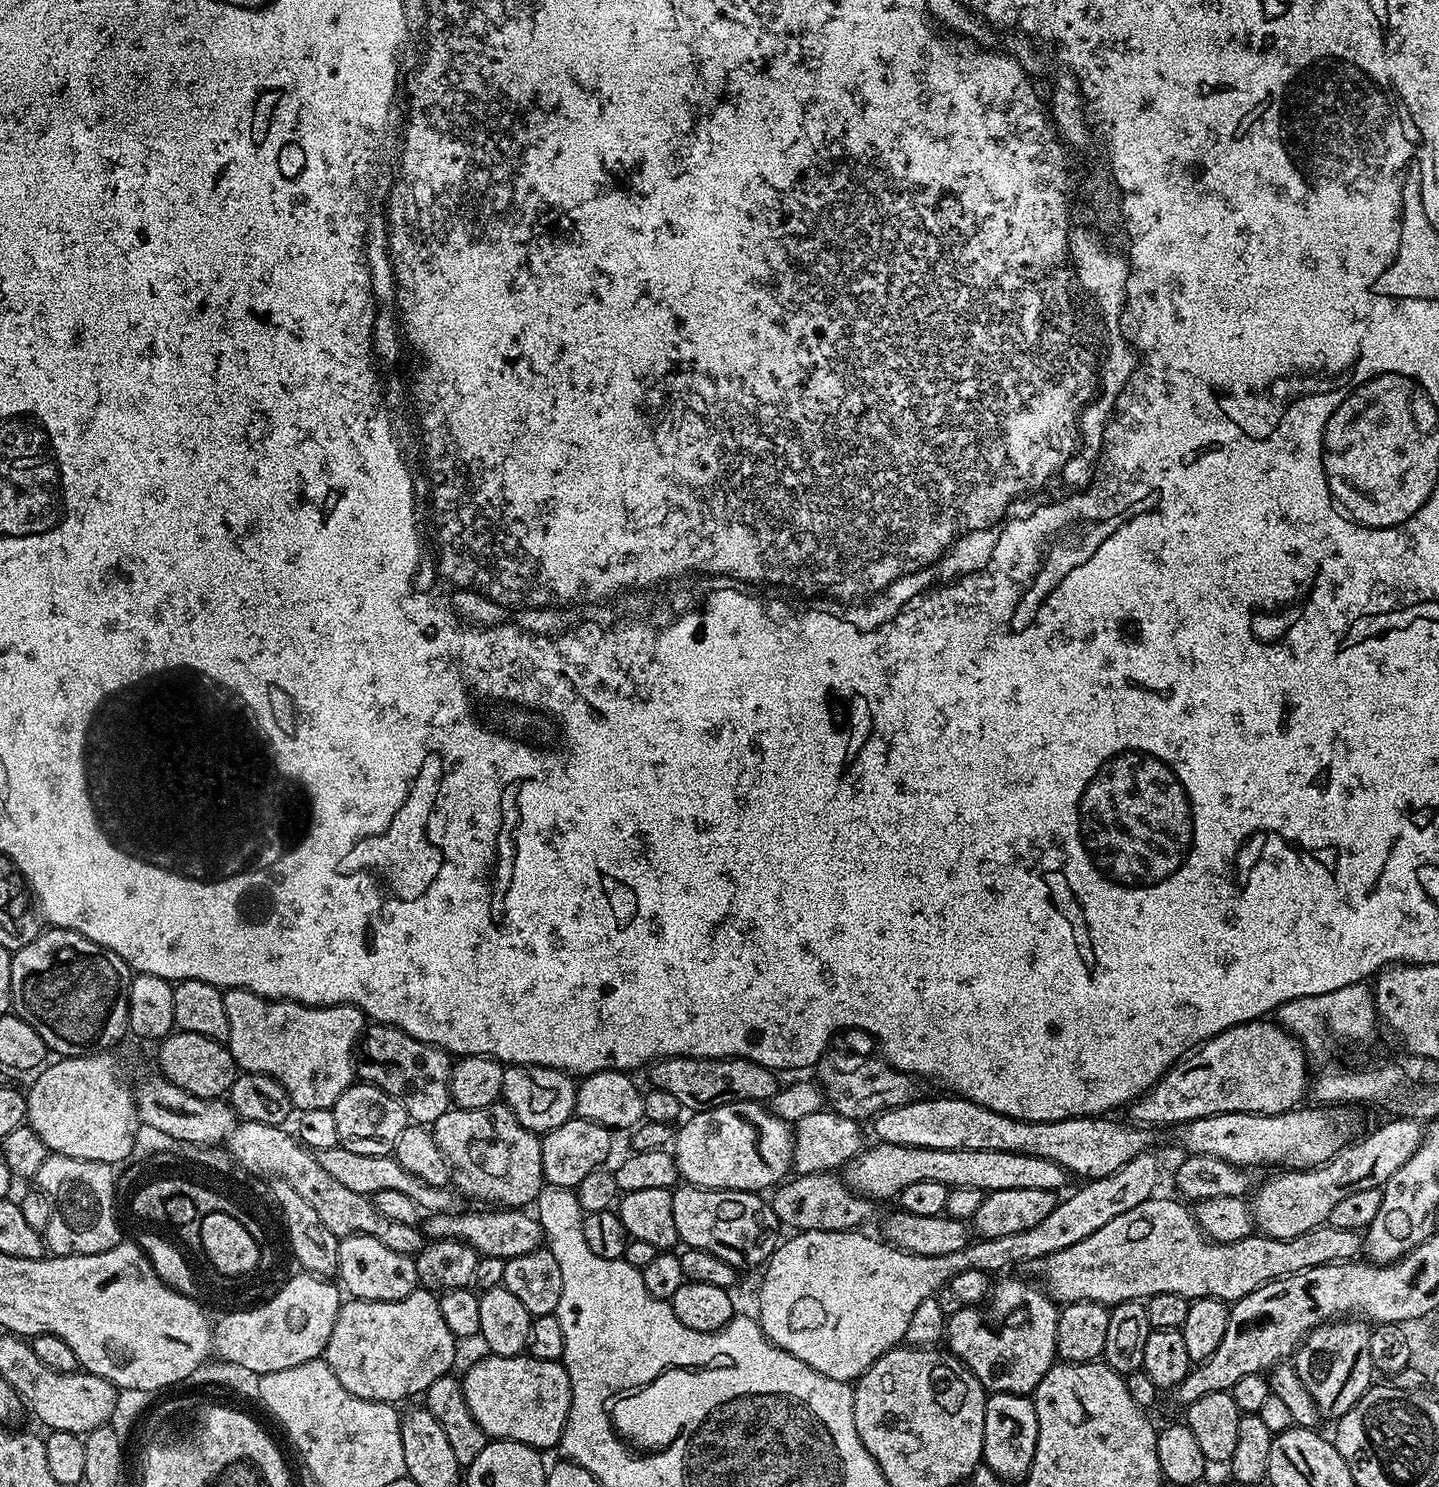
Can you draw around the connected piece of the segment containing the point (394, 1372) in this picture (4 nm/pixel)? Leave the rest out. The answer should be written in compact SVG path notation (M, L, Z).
M417 1287L398 1302L345 1299L322 1359L350 1394L392 1404L407 1396L419 1397L427 1392L430 1382L449 1375L456 1347L456 1336L450 1334L450 1326L442 1319L437 1293Z

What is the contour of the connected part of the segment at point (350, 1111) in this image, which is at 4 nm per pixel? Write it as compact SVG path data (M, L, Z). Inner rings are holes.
M354 1082L340 1095L331 1106L335 1122L338 1126L339 1147L354 1150L354 1154L378 1154L387 1156L395 1153L398 1134L409 1124L408 1111L388 1092L383 1092L370 1082Z

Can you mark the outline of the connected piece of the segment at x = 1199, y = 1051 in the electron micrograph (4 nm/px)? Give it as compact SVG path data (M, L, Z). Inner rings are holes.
M1261 1018L1239 1024L1205 1040L1180 1063L1172 1065L1149 1092L1132 1101L1131 1119L1157 1130L1163 1124L1179 1126L1227 1112L1257 1112L1260 1116L1290 1112L1309 1091L1308 1064L1304 1045L1279 1023Z

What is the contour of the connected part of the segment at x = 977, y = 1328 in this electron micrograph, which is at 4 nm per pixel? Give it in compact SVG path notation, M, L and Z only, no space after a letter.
M1012 1274L1000 1279L1004 1278L991 1285L990 1295L982 1306L960 1306L956 1313L948 1316L946 1348L972 1371L974 1378L978 1378L980 1385L989 1393L1009 1392L1023 1396L1035 1393L1038 1382L1042 1382L1046 1370L1050 1370L1057 1359L1060 1308L1041 1287L1034 1288L1015 1280Z

